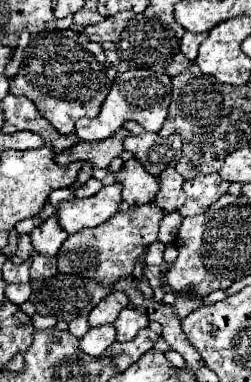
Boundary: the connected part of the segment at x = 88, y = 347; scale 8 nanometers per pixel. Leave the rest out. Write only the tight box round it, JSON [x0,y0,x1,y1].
[80,325,116,357]

